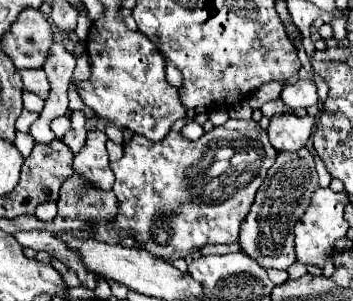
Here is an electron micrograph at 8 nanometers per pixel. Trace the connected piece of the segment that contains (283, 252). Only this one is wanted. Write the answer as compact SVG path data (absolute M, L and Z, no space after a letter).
M301 148L299 152L279 152L275 164L269 168L267 178L255 196L255 204L247 214L247 220L243 222L239 238L243 252L257 260L257 264L263 268L287 270L295 262L293 228L305 214L315 188L319 186L311 152L307 148Z

